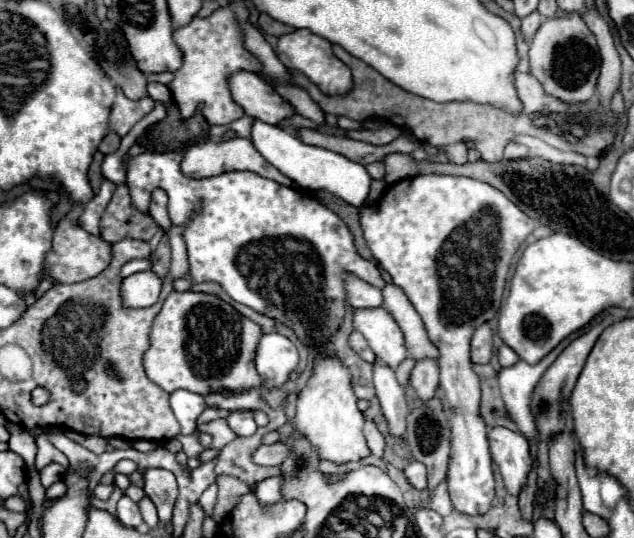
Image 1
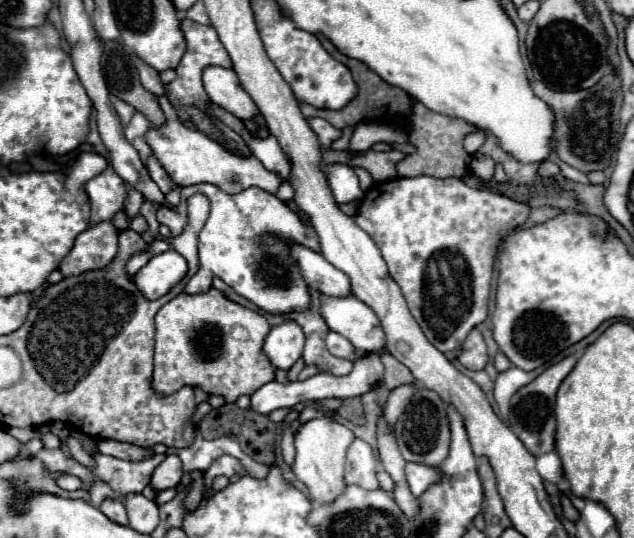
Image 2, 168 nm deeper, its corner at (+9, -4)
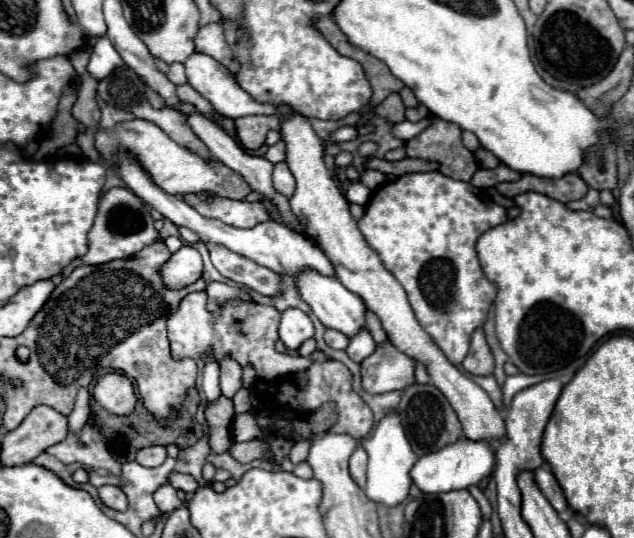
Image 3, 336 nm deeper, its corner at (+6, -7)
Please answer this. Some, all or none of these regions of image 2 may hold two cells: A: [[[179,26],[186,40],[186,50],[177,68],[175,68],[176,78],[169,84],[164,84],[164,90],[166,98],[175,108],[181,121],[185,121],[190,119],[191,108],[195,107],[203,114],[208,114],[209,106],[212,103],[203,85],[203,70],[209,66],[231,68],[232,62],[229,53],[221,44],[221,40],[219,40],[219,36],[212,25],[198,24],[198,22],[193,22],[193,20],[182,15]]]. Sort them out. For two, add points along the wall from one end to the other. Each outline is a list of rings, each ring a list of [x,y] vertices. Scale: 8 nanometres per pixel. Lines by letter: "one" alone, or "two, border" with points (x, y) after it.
A: one

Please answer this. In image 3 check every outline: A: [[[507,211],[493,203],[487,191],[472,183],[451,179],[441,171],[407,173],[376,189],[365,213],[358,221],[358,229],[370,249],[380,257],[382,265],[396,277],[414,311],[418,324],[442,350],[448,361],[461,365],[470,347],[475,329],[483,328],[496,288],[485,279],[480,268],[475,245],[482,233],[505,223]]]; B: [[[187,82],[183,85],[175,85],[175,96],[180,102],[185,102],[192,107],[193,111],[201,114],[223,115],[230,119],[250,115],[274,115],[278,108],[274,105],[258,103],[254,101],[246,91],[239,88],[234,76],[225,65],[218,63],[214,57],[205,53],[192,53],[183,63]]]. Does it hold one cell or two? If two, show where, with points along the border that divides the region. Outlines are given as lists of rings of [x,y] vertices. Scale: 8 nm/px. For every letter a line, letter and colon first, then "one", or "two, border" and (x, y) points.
A: one
B: two, border (187, 81), (208, 101), (216, 113)

